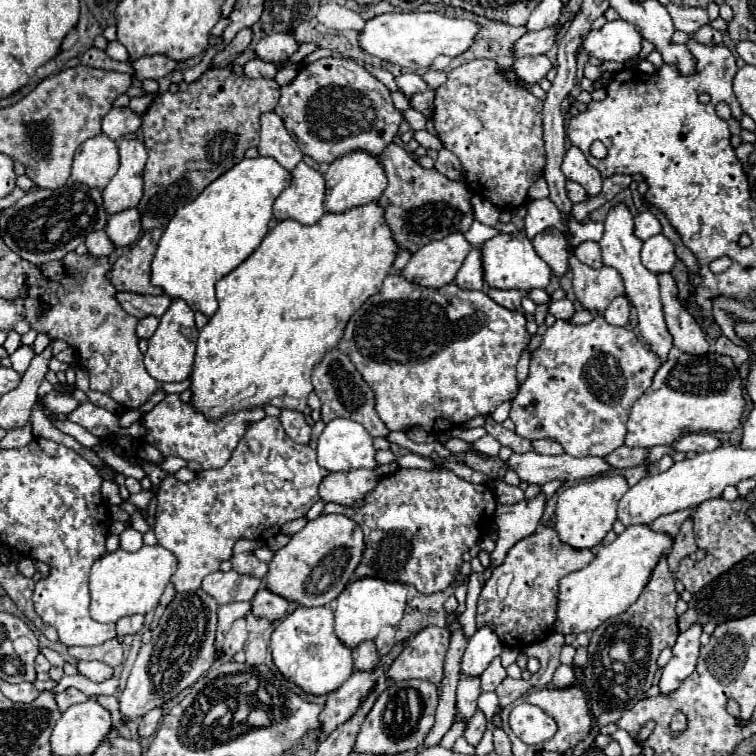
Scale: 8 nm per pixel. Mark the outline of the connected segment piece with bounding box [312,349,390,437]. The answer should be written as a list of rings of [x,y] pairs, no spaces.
[[[330,349],[322,361],[312,369],[312,385],[314,393],[322,401],[322,421],[328,423],[336,417],[346,417],[352,421],[358,421],[366,427],[366,431],[372,437],[388,437],[388,427],[380,421],[374,405],[376,405],[376,395],[372,393],[372,387],[360,377],[358,369],[352,365],[350,357],[342,353],[340,349]]]

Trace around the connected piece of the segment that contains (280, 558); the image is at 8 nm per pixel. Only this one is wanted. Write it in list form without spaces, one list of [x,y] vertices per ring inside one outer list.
[[[320,515],[298,531],[286,547],[276,551],[270,561],[266,577],[268,589],[282,595],[288,601],[296,601],[306,607],[328,605],[334,601],[346,583],[352,579],[364,551],[362,529],[344,515]]]

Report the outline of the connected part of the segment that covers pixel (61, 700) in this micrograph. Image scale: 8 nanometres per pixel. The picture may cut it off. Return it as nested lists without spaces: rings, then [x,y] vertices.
[[[70,687],[70,689],[66,689],[66,691],[62,691],[62,693],[56,695],[56,703],[58,703],[58,709],[60,709],[60,711],[66,711],[70,705],[82,703],[82,701],[86,701],[86,699],[88,699],[88,697],[86,697],[82,691],[74,689],[74,687]]]

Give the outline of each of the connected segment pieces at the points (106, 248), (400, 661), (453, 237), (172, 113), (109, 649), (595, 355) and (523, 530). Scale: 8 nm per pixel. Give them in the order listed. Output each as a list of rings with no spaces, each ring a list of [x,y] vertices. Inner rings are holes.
[[[94,231],[86,237],[86,247],[88,247],[88,253],[94,255],[94,257],[106,257],[110,255],[116,247],[114,243],[110,241],[110,237],[106,235],[106,231]]]
[[[426,627],[420,633],[416,633],[416,637],[412,637],[410,641],[406,641],[406,649],[404,653],[394,659],[394,663],[390,665],[386,677],[388,679],[408,679],[408,677],[418,677],[418,679],[426,679],[438,685],[440,689],[440,681],[442,681],[442,663],[444,663],[444,655],[450,643],[450,631],[444,627]]]
[[[450,233],[444,239],[430,241],[428,245],[420,247],[408,265],[400,271],[400,275],[422,287],[444,287],[454,281],[454,275],[466,259],[468,251],[470,243],[464,239],[464,235]]]
[[[210,67],[202,73],[198,81],[192,81],[186,91],[166,91],[160,93],[154,103],[144,113],[142,135],[144,145],[148,149],[148,163],[144,167],[144,197],[138,203],[138,211],[142,215],[142,237],[138,239],[136,247],[126,251],[110,271],[110,281],[116,291],[140,293],[140,295],[162,295],[162,289],[154,291],[150,285],[150,263],[158,245],[160,235],[164,233],[168,221],[172,219],[174,211],[190,201],[194,201],[214,179],[222,173],[232,169],[236,163],[244,159],[244,153],[250,147],[258,145],[260,133],[260,115],[274,111],[280,99],[280,85],[274,79],[250,79],[246,75],[234,75],[230,67]]]
[[[110,639],[100,647],[68,647],[68,655],[74,659],[96,659],[104,661],[112,667],[118,667],[122,663],[122,643],[120,639]]]
[[[602,315],[586,325],[574,325],[570,321],[558,319],[546,329],[538,349],[532,353],[528,377],[520,385],[518,395],[512,399],[510,419],[516,425],[516,433],[524,439],[558,441],[572,457],[606,457],[624,443],[628,413],[634,401],[642,397],[652,385],[660,365],[660,357],[656,357],[656,353],[652,353],[652,349],[648,349],[630,329],[608,325]]]
[[[538,493],[534,499],[522,499],[514,505],[496,507],[496,525],[500,539],[496,541],[496,549],[490,553],[492,569],[504,563],[510,547],[536,531],[536,525],[540,523],[540,517],[544,513],[544,505],[546,497],[544,493]]]

